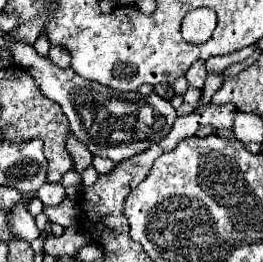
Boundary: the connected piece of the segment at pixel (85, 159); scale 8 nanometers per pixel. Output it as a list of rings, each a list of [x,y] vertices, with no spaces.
[[[69,131],[67,135],[67,145],[65,145],[67,153],[71,155],[71,161],[73,161],[73,169],[81,175],[91,163],[93,163],[93,155],[89,153],[89,149]]]

